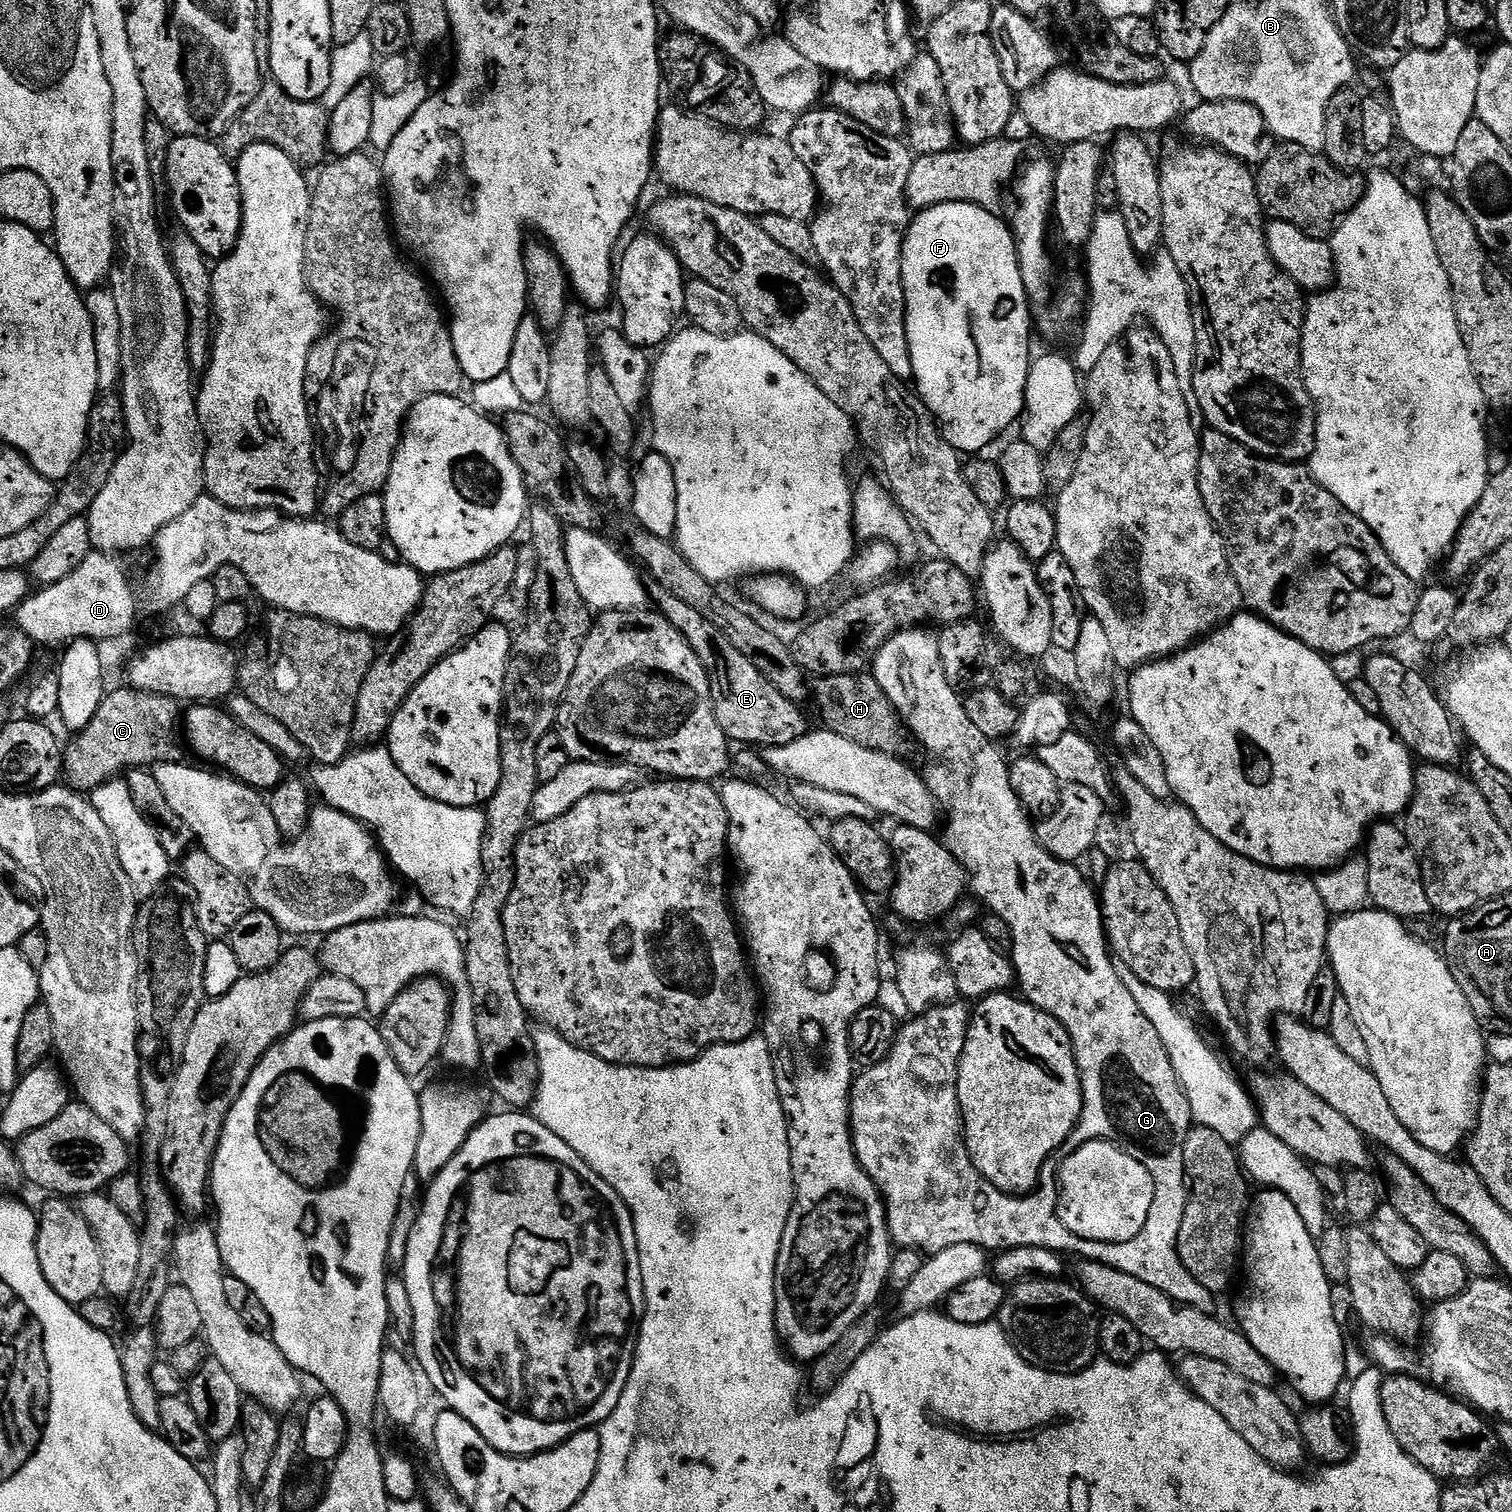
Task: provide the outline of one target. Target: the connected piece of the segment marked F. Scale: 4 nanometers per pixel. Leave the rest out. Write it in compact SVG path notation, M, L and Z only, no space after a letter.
M950 202L944 205L934 205L915 213L909 223L908 232L904 235L903 278L904 297L908 306L907 334L912 355L912 374L914 388L928 411L932 413L940 425L947 440L961 454L980 454L987 444L992 444L1012 423L1019 421L1025 415L1024 391L1027 388L1028 371L1032 369L1034 351L1032 352L1032 332L1034 336L1034 309L1026 294L1026 282L1022 278L1020 259L1016 249L1016 237L1012 235L1011 227L1000 221L1001 217L994 212L979 208L978 205Z

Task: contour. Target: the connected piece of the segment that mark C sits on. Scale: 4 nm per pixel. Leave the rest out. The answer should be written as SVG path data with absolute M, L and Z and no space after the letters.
M133 688L109 691L90 724L73 737L74 742L70 746L65 747L64 778L67 785L73 791L88 794L100 785L115 779L125 770L154 768L157 764L181 763L185 759L184 752L186 753L180 733L181 718L182 708L179 701L169 696L139 692Z

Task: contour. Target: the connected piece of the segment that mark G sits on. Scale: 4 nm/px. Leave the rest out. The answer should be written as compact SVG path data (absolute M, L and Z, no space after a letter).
M917 626L905 628L891 636L877 650L876 659L870 665L871 675L878 680L878 686L885 691L903 727L911 733L915 743L933 756L932 765L923 769L922 775L939 807L945 813L948 811L948 829L942 833L942 839L968 871L971 891L976 891L975 899L984 908L988 907L987 911L1002 924L1010 926L1010 959L1018 984L1024 987L1023 995L1028 1003L1058 1018L1058 1022L1062 1022L1070 1034L1080 1071L1080 1085L1084 1091L1085 1113L1091 1114L1095 1110L1097 1100L1100 1103L1100 1116L1108 1127L1102 1132L1103 1139L1120 1145L1125 1152L1138 1158L1138 1162L1142 1162L1142 1166L1146 1166L1154 1178L1154 1206L1150 1206L1146 1226L1142 1226L1136 1236L1140 1252L1152 1252L1152 1256L1140 1256L1140 1264L1144 1264L1148 1272L1156 1272L1160 1280L1168 1280L1168 1284L1176 1284L1176 1272L1184 1272L1184 1280L1188 1280L1184 1288L1188 1288L1188 1292L1196 1288L1196 1296L1178 1296L1176 1292L1170 1292L1169 1297L1199 1311L1215 1313L1217 1297L1206 1290L1206 1286L1199 1284L1190 1270L1186 1270L1176 1249L1189 1189L1188 1176L1184 1173L1184 1143L1189 1130L1194 1127L1188 1096L1166 1054L1162 1038L1158 1038L1158 1030L1154 1030L1150 1018L1142 1014L1134 994L1130 994L1122 982L1104 930L1104 915L1100 913L1097 889L1088 885L1087 878L1076 869L1079 867L1075 863L1060 860L1045 850L1033 817L1012 785L1010 760L1000 753L996 745L999 743L984 728L970 722L962 696L956 693L959 691L942 670L939 639L933 633L931 636L924 631L928 630Z

